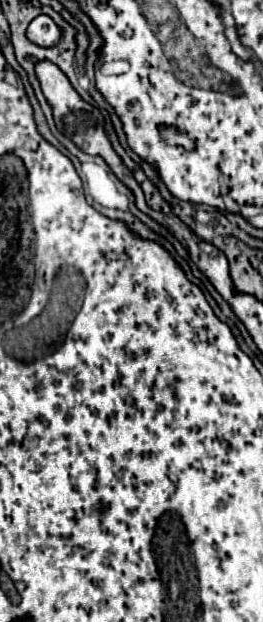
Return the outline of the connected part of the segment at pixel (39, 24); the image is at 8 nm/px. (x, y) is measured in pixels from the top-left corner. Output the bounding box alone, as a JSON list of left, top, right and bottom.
[28,16,60,46]

